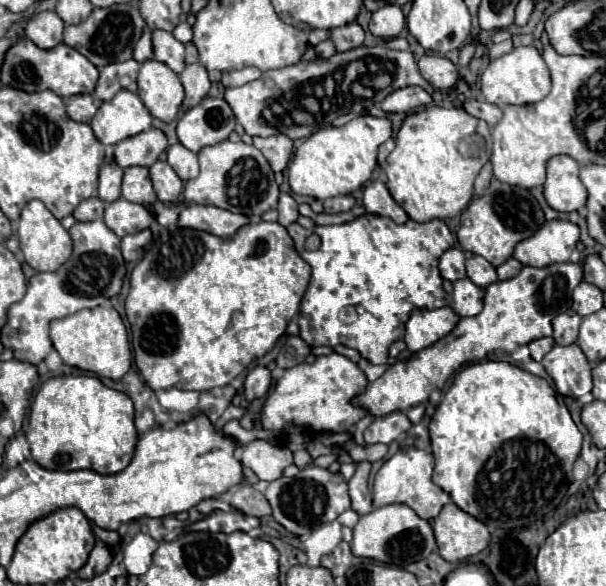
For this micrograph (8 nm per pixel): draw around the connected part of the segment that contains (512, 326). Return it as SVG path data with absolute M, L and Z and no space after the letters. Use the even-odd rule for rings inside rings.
M551 264L545 268L527 266L515 278L493 282L485 289L483 310L477 316L461 318L453 332L445 338L413 354L407 362L393 364L381 378L369 382L365 392L355 396L351 404L363 408L369 416L387 416L389 412L407 410L423 404L433 390L441 390L447 378L453 376L465 362L483 360L495 350L513 352L515 346L551 336L551 320L571 308L571 294L581 280L583 270L579 264Z

